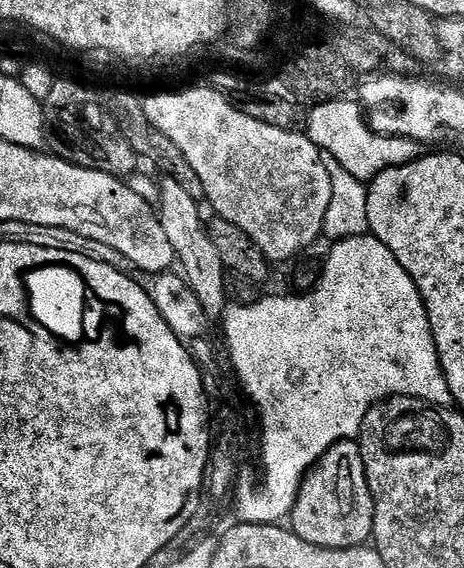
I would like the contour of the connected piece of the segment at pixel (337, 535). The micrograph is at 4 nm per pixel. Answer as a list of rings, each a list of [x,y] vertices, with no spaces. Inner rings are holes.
[[[341,440],[321,455],[310,467],[297,495],[291,513],[291,531],[296,536],[324,548],[359,548],[370,543],[373,535],[373,495],[365,477],[365,463],[361,457],[361,445],[353,440]]]

